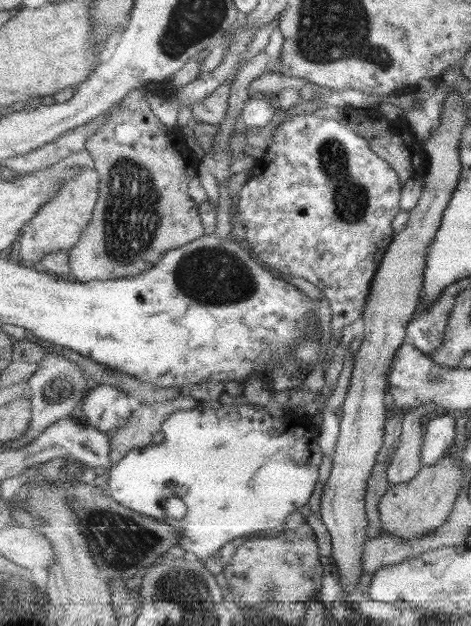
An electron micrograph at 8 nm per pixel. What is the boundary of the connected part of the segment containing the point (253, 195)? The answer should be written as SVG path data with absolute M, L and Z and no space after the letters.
M316 113L296 114L281 122L265 155L257 159L250 173L237 205L237 215L245 228L246 245L269 269L303 277L324 293L332 311L333 341L330 345L335 347L343 329L363 317L377 270L396 235L391 225L402 211L400 201L404 186L400 177L348 123Z

